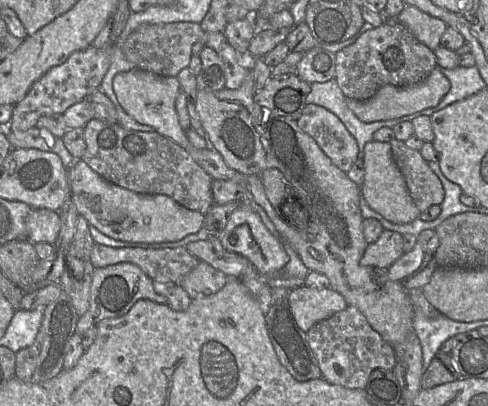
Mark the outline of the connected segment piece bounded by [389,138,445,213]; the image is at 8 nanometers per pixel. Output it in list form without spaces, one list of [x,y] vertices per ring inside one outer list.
[[[396,138],[389,143],[392,157],[403,174],[408,192],[420,212],[431,205],[440,205],[445,195],[443,185],[420,151],[409,148],[404,141]]]

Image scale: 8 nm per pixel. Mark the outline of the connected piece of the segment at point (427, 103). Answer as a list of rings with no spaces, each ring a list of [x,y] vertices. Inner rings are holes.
[[[436,67],[422,82],[407,86],[398,87],[394,85],[384,85],[367,100],[356,100],[347,98],[348,107],[355,115],[364,122],[373,122],[379,120],[390,120],[398,118],[420,110],[436,106],[441,99],[448,93],[450,82],[441,72],[439,67]]]

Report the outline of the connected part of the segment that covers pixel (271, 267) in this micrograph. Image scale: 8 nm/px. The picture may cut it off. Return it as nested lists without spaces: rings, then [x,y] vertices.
[[[244,199],[230,215],[226,227],[220,236],[220,242],[227,251],[246,257],[260,276],[272,275],[283,268],[289,261],[284,243],[274,236],[263,224],[260,216],[250,207],[252,199]]]

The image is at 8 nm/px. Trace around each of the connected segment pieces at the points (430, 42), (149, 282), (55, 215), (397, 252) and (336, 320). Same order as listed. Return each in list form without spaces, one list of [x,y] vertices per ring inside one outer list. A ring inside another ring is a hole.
[[[407,5],[399,13],[398,22],[407,28],[421,43],[434,51],[440,46],[440,39],[447,28],[441,19]]]
[[[118,263],[95,269],[90,287],[89,309],[79,318],[75,333],[83,335],[104,319],[125,315],[141,299],[167,304],[167,299],[154,290],[153,280],[134,264]]]
[[[32,209],[25,219],[26,237],[33,244],[55,245],[61,229],[59,212]]]
[[[384,229],[375,242],[367,245],[360,264],[387,269],[403,253],[403,234]]]
[[[354,306],[335,313],[313,325],[307,332],[308,344],[317,359],[323,379],[348,389],[365,389],[375,369],[393,370],[396,365],[394,348],[385,342]]]

